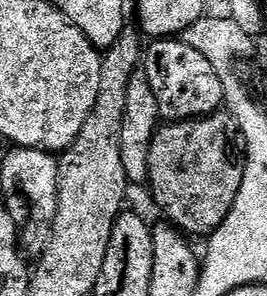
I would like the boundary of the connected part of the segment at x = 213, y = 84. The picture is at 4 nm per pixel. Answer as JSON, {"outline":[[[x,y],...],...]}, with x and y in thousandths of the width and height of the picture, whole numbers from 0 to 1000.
{"outline":[[[637,125],[562,142],[536,186],[536,236],[592,334],[599,385],[622,405],[749,402],[757,389],[790,389],[831,372],[843,304],[828,284],[828,257],[805,247],[805,220],[790,220],[790,206],[775,206],[775,193],[745,179],[745,166],[678,142],[674,128]]]}

